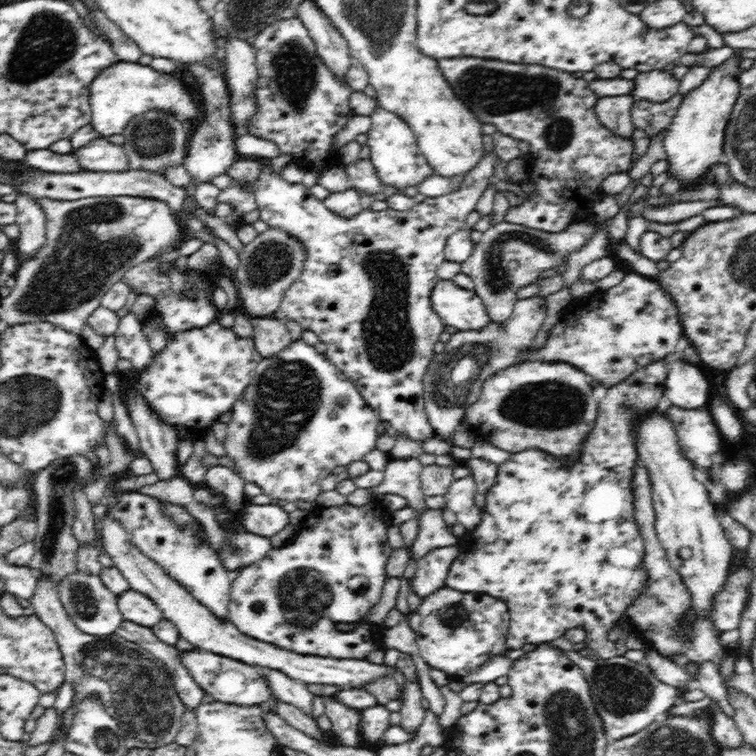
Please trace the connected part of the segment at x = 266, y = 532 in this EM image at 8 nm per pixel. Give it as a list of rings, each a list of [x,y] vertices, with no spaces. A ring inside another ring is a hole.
[[[247,503],[241,521],[248,532],[270,538],[289,524],[288,514],[279,504]]]

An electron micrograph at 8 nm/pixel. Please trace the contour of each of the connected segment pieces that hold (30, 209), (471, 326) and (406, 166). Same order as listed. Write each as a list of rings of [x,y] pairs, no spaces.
[[[18,193],[13,204],[18,208],[15,224],[20,227],[16,248],[20,259],[26,260],[36,256],[36,252],[40,252],[40,248],[46,244],[46,214],[37,200],[23,193]]]
[[[438,280],[430,294],[432,309],[440,316],[445,326],[452,326],[457,331],[480,331],[490,322],[485,304],[475,291],[470,291],[456,285],[453,280]]]
[[[378,106],[370,114],[372,128],[367,132],[367,145],[370,151],[370,160],[376,169],[376,174],[382,186],[392,186],[402,193],[409,186],[418,187],[422,180],[435,174],[426,157],[418,148],[416,137],[412,129],[397,114],[388,112]]]

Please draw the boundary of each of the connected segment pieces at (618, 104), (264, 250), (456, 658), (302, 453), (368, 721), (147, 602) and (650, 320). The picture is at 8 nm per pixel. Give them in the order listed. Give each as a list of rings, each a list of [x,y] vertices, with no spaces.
[[[630,95],[600,96],[594,110],[599,121],[620,138],[632,138],[635,126],[631,119],[631,106],[635,98]]]
[[[268,228],[263,234],[258,234],[254,241],[243,246],[240,266],[232,276],[238,290],[240,309],[252,319],[273,316],[288,288],[298,280],[306,261],[307,253],[302,243],[292,239],[288,233]]]
[[[444,587],[423,599],[416,612],[421,618],[415,638],[420,656],[431,669],[442,670],[452,679],[462,679],[474,673],[492,657],[502,655],[507,650],[505,644],[511,618],[507,604],[496,597],[481,592],[458,592]]]
[[[300,339],[292,341],[292,344],[289,344],[282,352],[278,352],[278,354],[274,354],[274,356],[264,358],[258,362],[254,378],[234,403],[230,415],[226,418],[226,423],[228,425],[228,438],[225,438],[223,446],[226,448],[228,458],[232,458],[232,462],[234,462],[234,471],[245,482],[254,482],[254,484],[260,486],[264,494],[267,494],[272,499],[277,498],[278,500],[287,500],[287,502],[304,500],[315,503],[316,498],[322,492],[320,482],[327,476],[330,476],[334,468],[338,466],[348,467],[352,462],[362,460],[363,456],[374,450],[377,438],[379,437],[376,426],[381,423],[381,420],[376,411],[363,399],[356,385],[351,380],[348,380],[348,377],[330,361],[323,348],[308,345]]]
[[[378,705],[360,712],[361,726],[360,731],[364,744],[373,746],[374,749],[383,744],[384,734],[391,730],[389,722],[391,712],[384,705]]]
[[[128,589],[117,596],[117,605],[124,620],[152,628],[163,619],[156,603],[141,592]]]
[[[627,269],[620,284],[600,294],[590,295],[585,301],[587,314],[574,316],[572,326],[572,320],[564,316],[579,306],[577,303],[565,309],[545,345],[532,351],[529,360],[567,362],[584,371],[594,387],[606,386],[609,389],[652,362],[677,356],[684,343],[682,324],[674,301],[655,279],[630,269]]]

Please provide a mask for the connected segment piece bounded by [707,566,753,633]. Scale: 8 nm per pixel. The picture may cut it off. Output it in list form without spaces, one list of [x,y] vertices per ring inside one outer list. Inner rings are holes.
[[[740,567],[728,575],[722,590],[716,593],[708,618],[720,633],[739,628],[749,594],[753,574],[749,568]]]

